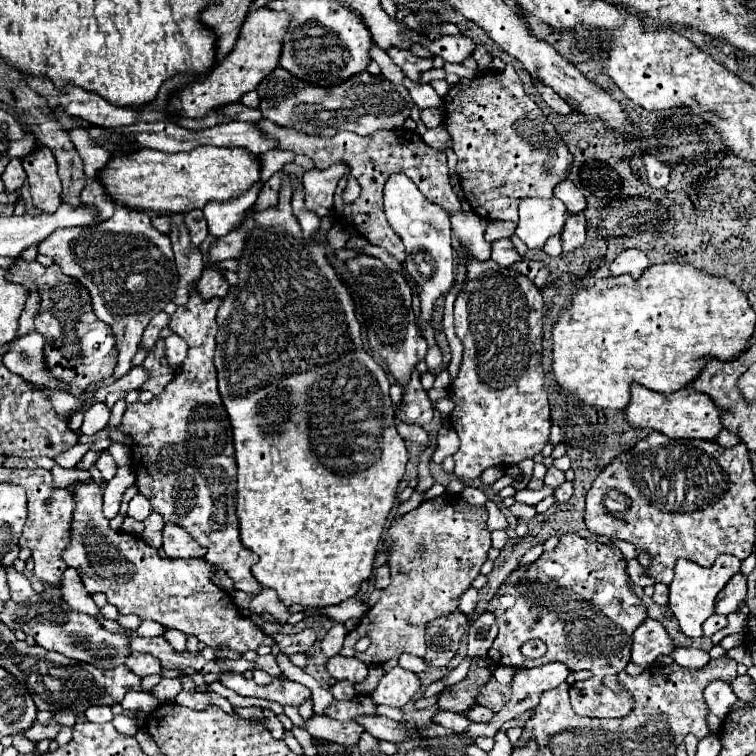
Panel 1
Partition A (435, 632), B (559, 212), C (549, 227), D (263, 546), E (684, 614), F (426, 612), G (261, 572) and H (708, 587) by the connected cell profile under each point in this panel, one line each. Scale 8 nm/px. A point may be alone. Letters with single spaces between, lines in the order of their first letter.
A
B C
D G
E H
F

